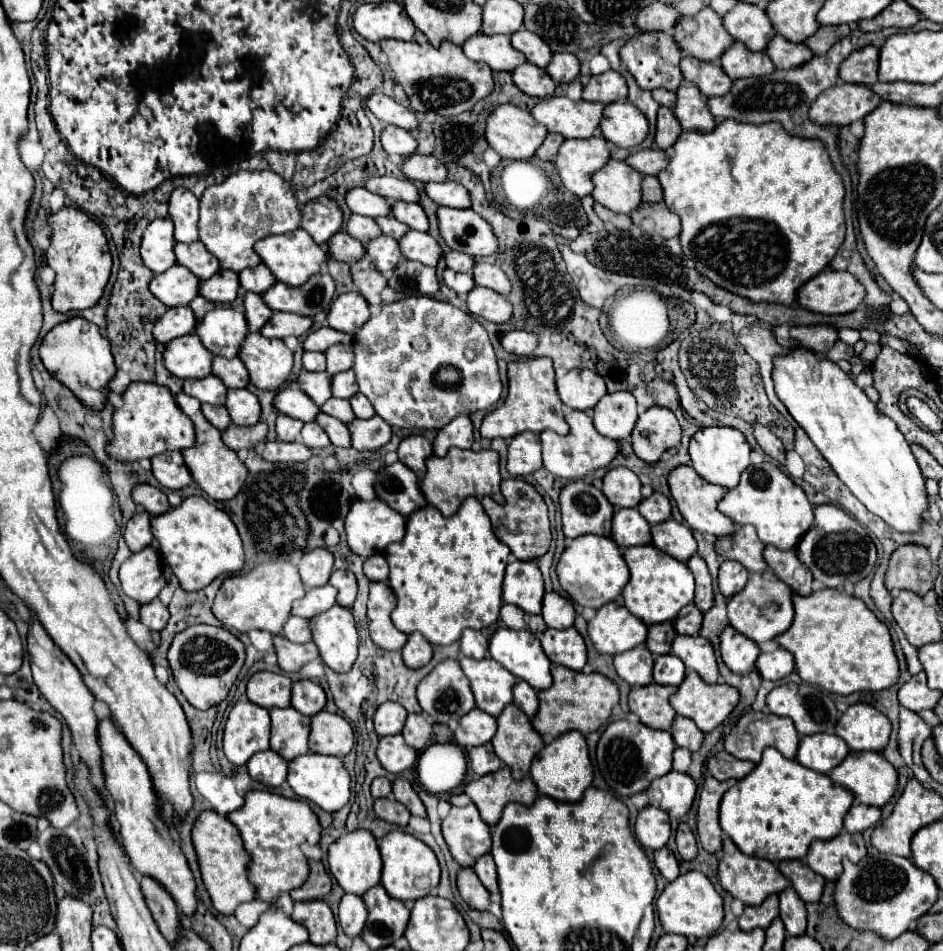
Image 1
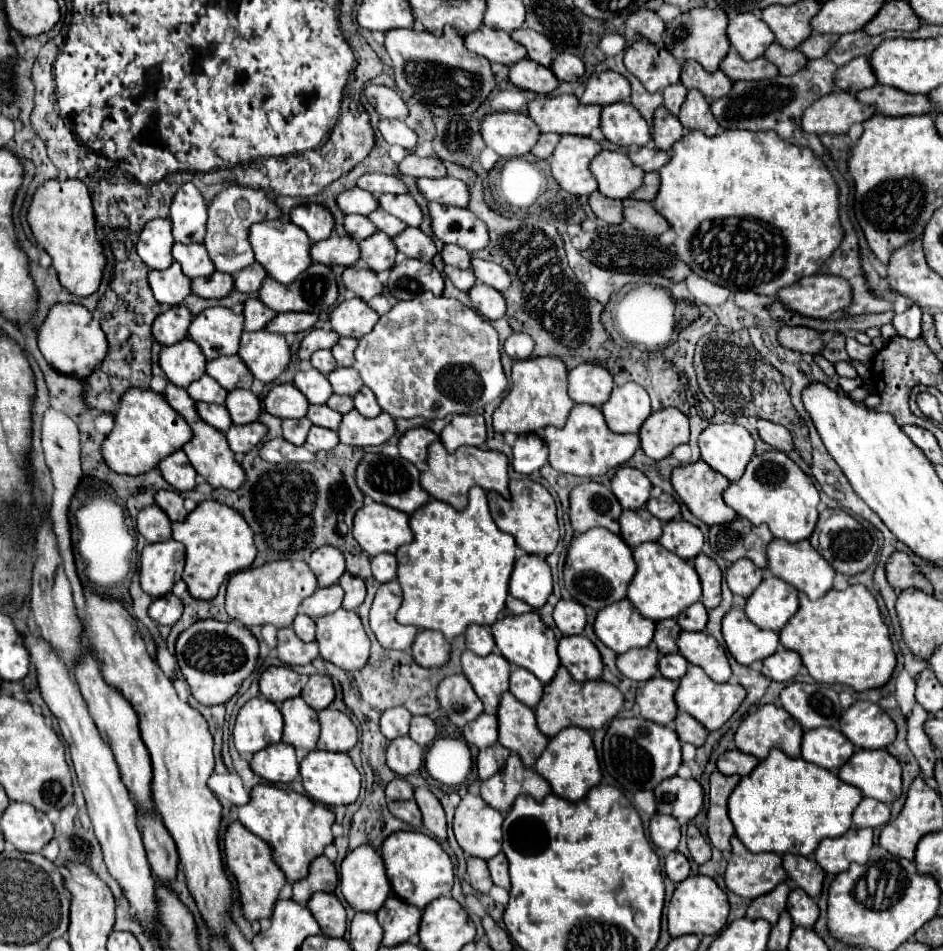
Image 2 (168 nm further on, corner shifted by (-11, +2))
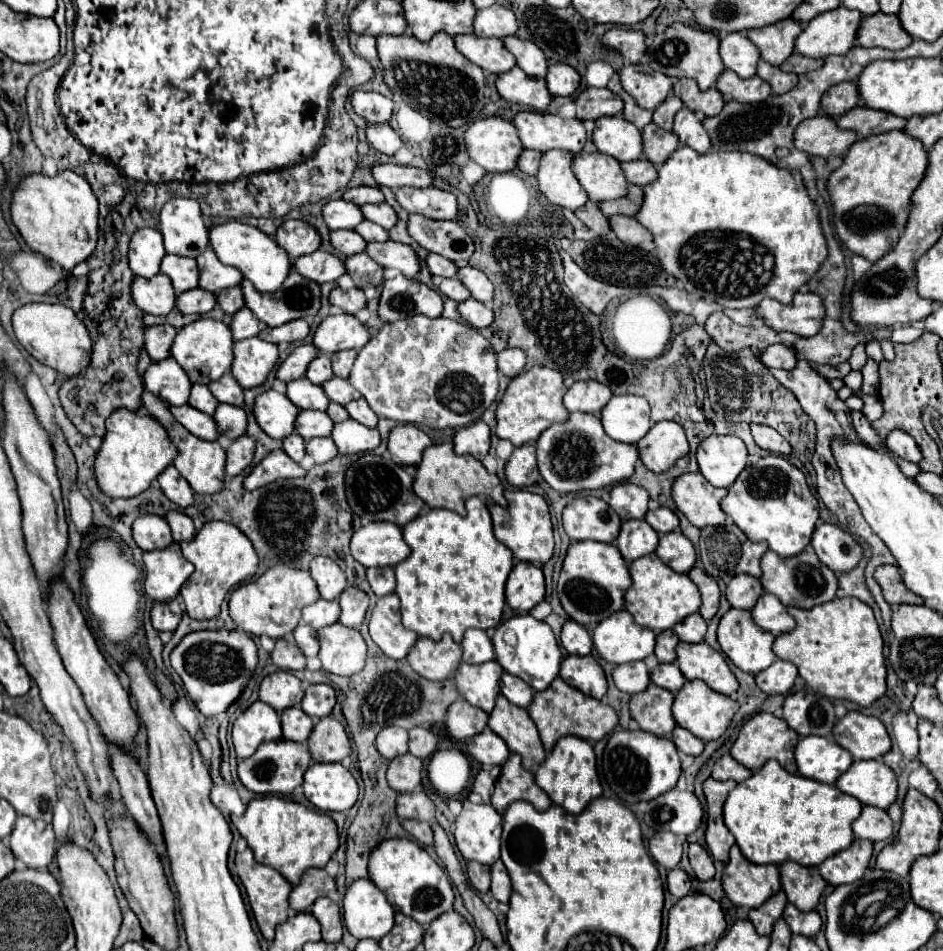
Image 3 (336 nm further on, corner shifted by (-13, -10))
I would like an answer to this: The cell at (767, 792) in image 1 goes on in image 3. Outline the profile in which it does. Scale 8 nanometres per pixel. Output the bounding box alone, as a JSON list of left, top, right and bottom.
[724,760,862,866]

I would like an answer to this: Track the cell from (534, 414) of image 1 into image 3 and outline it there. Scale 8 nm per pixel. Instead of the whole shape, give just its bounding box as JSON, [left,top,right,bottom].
[496,368,568,446]

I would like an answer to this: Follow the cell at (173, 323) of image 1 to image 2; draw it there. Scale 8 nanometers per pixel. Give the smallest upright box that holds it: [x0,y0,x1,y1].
[152,306,192,346]

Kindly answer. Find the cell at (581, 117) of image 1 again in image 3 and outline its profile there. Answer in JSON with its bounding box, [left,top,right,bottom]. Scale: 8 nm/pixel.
[514,110,588,152]

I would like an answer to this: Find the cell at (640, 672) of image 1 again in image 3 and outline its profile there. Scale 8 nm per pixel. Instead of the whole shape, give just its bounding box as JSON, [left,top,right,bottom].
[612,660,650,694]

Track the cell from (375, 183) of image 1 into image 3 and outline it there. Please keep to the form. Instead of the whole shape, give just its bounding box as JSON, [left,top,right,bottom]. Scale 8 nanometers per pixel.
[342,186,384,206]

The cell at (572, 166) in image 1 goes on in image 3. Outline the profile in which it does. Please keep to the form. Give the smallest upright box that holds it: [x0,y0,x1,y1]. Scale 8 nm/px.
[536,150,588,210]

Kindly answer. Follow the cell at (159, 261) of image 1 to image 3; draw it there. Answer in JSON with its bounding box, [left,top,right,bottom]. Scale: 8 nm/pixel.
[130,228,166,278]

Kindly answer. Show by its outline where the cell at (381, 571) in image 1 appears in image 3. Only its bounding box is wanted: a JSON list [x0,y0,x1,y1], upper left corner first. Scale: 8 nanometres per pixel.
[366,566,396,596]

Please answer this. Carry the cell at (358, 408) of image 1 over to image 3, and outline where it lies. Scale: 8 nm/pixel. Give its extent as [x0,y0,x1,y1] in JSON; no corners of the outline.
[346,398,378,428]

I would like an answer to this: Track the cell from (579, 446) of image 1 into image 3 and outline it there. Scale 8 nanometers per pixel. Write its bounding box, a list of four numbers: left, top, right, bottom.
[536,414,640,492]

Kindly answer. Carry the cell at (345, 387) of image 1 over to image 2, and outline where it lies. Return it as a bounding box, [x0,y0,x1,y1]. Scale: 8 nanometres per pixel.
[326,368,362,396]

